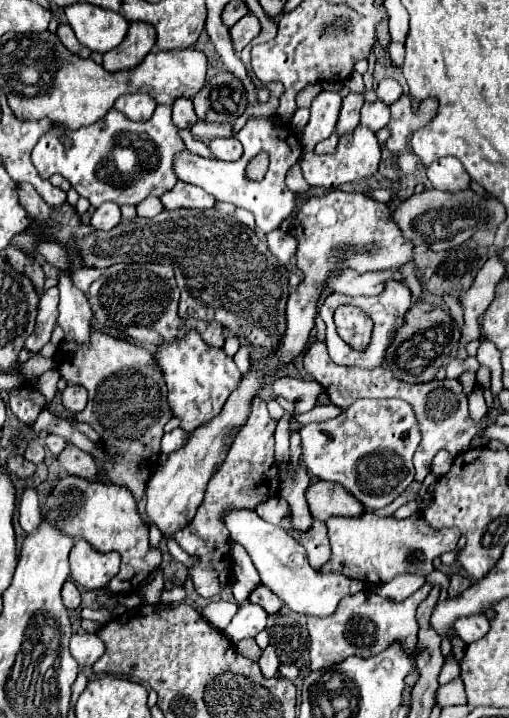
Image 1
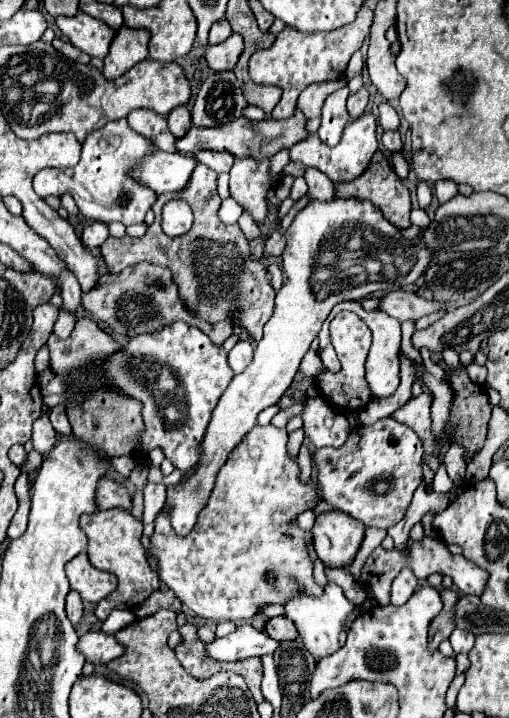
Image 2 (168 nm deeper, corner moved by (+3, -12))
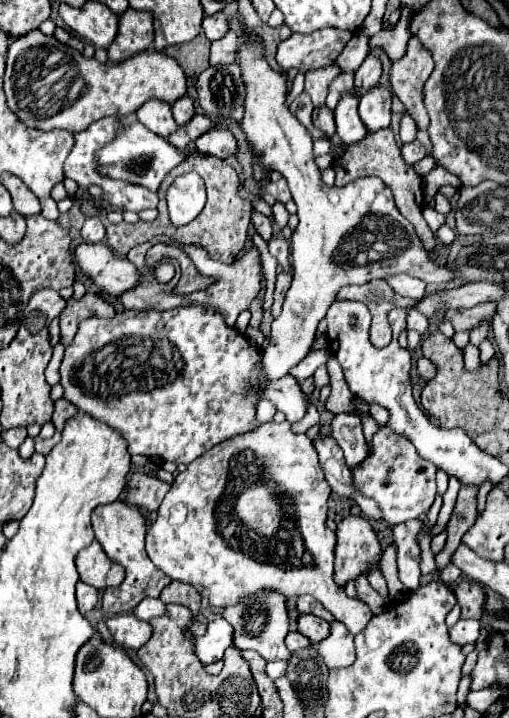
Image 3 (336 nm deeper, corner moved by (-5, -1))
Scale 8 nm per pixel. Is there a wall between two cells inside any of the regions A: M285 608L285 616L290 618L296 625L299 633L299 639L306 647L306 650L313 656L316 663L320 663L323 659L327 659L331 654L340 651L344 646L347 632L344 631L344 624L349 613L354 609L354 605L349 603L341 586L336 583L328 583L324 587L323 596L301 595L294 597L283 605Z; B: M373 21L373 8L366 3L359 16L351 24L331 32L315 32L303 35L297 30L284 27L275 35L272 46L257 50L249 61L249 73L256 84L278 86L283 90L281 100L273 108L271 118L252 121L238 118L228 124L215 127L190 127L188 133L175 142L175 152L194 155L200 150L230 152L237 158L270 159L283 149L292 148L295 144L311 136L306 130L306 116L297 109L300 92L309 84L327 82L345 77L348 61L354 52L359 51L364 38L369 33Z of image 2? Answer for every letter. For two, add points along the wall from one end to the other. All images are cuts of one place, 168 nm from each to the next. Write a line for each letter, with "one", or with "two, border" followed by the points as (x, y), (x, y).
A: one
B: two, border (297, 109), (289, 117), (283, 119), (270, 118)

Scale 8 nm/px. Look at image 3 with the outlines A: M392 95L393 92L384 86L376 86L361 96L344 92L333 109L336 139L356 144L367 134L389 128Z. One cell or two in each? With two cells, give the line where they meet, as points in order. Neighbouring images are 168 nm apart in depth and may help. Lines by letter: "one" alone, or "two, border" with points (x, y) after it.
A: two, border (359, 96), (358, 116), (367, 133)

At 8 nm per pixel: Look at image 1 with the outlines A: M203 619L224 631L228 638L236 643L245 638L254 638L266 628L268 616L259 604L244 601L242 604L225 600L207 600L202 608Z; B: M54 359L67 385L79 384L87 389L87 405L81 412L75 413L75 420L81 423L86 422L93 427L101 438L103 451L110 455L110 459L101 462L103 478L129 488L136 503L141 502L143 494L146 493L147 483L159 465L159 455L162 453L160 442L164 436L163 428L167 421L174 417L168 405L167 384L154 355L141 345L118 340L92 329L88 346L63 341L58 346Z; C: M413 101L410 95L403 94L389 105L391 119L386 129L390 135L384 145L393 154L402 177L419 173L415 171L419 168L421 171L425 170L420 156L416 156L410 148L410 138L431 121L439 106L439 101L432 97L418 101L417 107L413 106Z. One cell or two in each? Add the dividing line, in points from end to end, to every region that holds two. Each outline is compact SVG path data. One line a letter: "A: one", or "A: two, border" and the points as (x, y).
A: two, border (240, 604), (234, 616), (223, 630)
B: one
C: one

